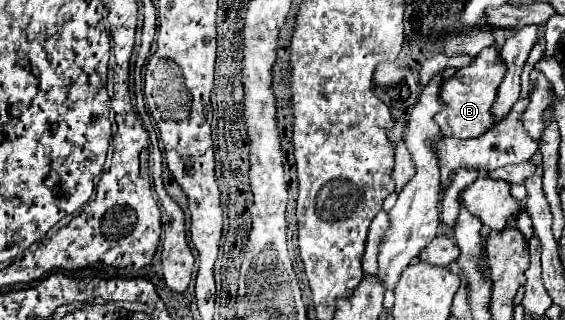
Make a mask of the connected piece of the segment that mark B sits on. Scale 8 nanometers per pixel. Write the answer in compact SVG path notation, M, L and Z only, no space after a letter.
M490 46L490 48L482 50L468 66L458 68L452 78L446 78L440 86L440 102L442 102L444 110L438 112L434 118L436 124L440 126L440 132L444 136L466 140L466 138L476 138L476 136L484 134L490 126L494 126L490 108L496 100L498 84L502 82L504 72L506 72L504 62L500 60L496 48Z

